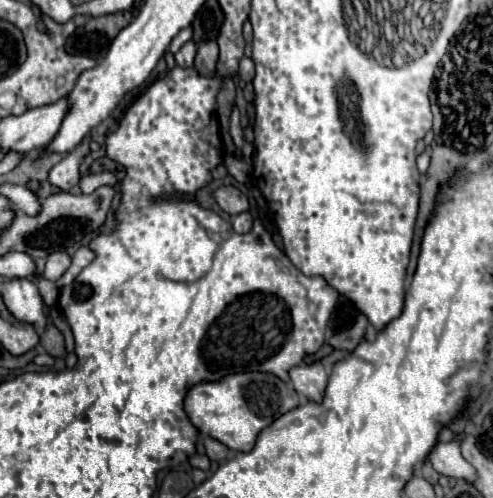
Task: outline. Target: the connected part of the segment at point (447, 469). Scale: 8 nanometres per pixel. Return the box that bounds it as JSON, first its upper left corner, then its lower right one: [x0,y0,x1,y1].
[427,442,475,482]

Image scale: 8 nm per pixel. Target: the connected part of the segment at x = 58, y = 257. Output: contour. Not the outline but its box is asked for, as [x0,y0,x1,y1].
[43,254,71,280]

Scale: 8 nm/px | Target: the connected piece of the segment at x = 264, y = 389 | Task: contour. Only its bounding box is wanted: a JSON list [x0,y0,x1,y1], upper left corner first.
[185,372,299,452]

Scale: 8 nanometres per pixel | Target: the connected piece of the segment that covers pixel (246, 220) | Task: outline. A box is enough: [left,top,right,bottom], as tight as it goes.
[231,212,253,234]

